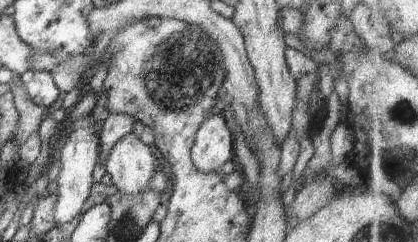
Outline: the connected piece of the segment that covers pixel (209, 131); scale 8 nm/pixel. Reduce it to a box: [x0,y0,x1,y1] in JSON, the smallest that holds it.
[191,110,233,173]

